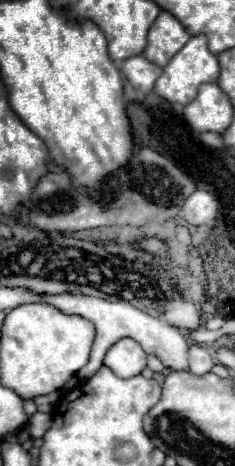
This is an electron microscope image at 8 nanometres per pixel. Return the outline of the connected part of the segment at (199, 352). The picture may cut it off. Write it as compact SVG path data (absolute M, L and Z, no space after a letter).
M198 344L190 346L190 372L192 374L198 374L198 376L208 374L212 366L214 366L214 360L208 348L198 346Z

